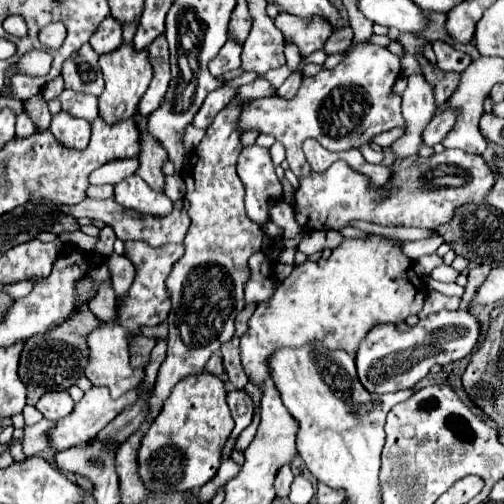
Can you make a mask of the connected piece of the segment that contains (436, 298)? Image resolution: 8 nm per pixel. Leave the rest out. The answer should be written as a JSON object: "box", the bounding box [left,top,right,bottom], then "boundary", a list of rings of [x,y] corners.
{"box":[418,292,461,320],"boundary":[[[428,292],[428,300],[426,300],[426,304],[424,304],[424,308],[420,310],[420,314],[418,314],[418,318],[422,320],[422,318],[426,318],[426,316],[430,316],[430,314],[434,314],[434,312],[440,312],[440,310],[444,310],[444,308],[448,310],[456,310],[459,308],[461,299],[458,297],[449,297],[444,294],[440,294],[440,292]]]}

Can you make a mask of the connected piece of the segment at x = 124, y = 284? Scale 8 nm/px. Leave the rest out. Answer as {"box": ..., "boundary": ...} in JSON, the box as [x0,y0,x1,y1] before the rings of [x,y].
{"box":[106,254,134,298],"boundary":[[[112,254],[106,258],[108,266],[112,268],[112,286],[116,292],[116,298],[124,298],[130,290],[130,284],[134,282],[134,264],[126,260],[126,256]]]}

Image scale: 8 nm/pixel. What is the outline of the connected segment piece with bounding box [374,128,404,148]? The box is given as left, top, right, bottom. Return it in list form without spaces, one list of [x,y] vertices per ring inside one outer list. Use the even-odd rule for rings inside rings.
[[[392,128],[392,130],[388,130],[388,132],[378,134],[378,136],[374,138],[374,142],[376,142],[378,146],[382,146],[382,148],[388,148],[400,134],[404,134],[404,128]]]

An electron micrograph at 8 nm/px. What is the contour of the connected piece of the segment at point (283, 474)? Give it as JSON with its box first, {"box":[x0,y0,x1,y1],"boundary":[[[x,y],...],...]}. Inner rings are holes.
{"box":[274,466,294,498],"boundary":[[[282,466],[282,468],[278,470],[278,474],[276,474],[276,480],[274,480],[274,488],[276,488],[276,494],[278,494],[278,498],[282,498],[282,496],[286,496],[286,494],[290,492],[292,478],[294,478],[294,474],[292,474],[290,466]]]}

